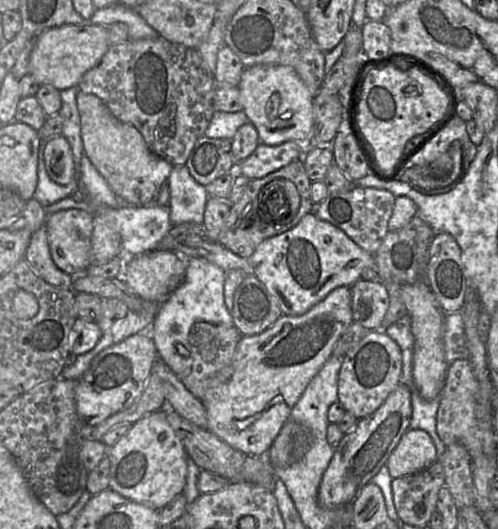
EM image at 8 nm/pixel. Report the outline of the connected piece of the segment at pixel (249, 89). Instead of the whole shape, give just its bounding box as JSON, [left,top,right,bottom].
[238,65,313,146]

